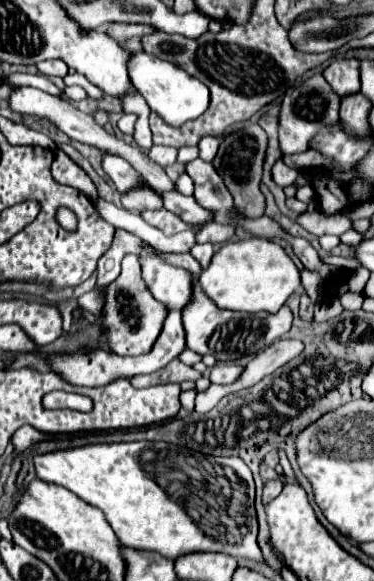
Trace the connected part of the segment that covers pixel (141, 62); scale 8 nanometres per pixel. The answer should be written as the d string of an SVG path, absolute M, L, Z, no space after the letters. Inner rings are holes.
M131 52L127 70L131 74L131 84L147 100L149 108L171 126L179 126L187 120L199 118L209 106L209 88L171 62L159 60L147 52Z

